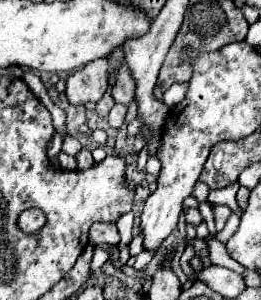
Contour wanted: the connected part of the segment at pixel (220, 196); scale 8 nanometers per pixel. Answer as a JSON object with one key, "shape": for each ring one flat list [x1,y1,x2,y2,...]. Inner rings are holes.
{"shape":[[236,182,223,189,211,190,208,195,208,201,212,205,225,204,233,212,241,211,236,201,236,194,239,188,240,184]]}

